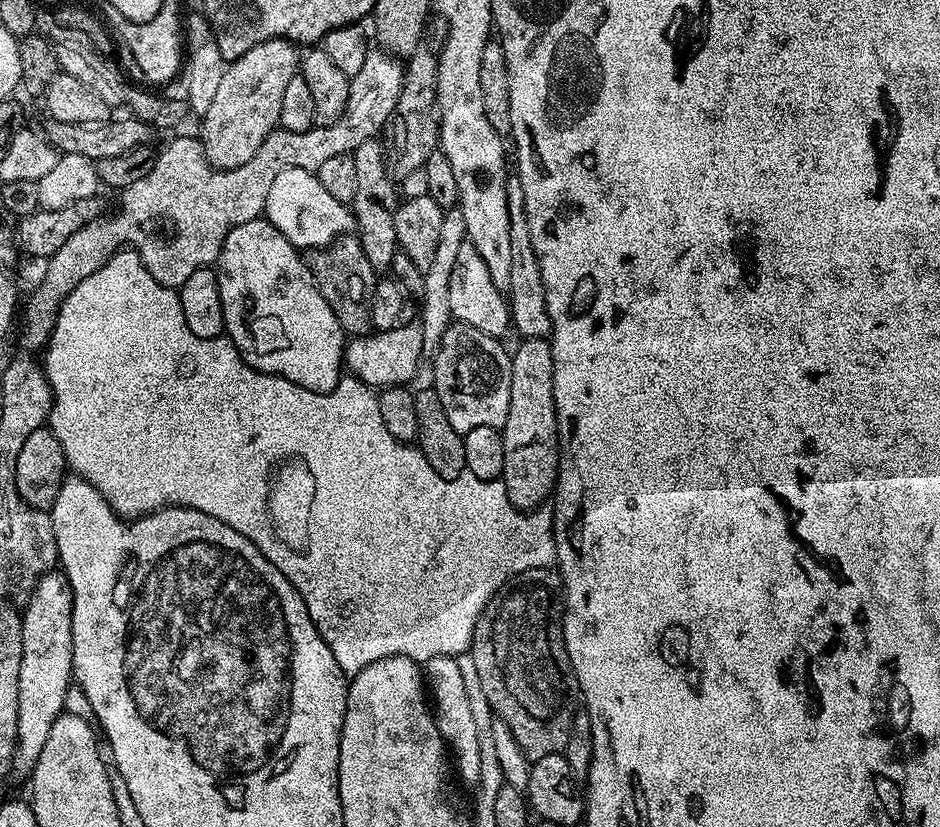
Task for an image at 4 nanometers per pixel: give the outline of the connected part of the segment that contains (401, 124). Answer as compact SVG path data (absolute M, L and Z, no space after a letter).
M417 50L407 57L402 94L386 128L386 159L393 177L399 178L423 168L426 158L437 151L440 121L436 111L436 56Z

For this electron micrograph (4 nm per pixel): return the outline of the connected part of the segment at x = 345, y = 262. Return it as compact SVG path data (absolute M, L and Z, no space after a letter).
M352 234L337 236L327 248L313 251L311 256L313 260L311 263L314 265L312 277L322 294L322 298L326 298L330 310L334 310L334 318L338 318L338 322L344 328L345 333L351 334L353 337L367 333L372 328L372 299L376 289L378 270L374 266L370 266L359 239Z

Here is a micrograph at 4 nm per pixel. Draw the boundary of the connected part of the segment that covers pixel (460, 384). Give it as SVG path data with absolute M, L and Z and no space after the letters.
M453 322L441 338L440 348L434 355L436 365L432 368L432 380L442 400L443 409L450 418L454 430L461 434L474 430L474 426L490 426L503 429L506 414L510 410L510 366L512 358L509 349L504 349L499 339L490 334L482 334L482 330L474 330L474 326L466 326Z

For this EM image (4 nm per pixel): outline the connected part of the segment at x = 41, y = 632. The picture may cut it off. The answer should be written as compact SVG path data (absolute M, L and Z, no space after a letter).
M53 570L48 572L45 576L41 576L36 581L35 588L31 589L28 600L28 609L22 612L22 619L20 625L22 626L22 668L18 670L18 702L14 706L16 713L16 753L12 756L10 765L13 773L24 778L31 777L34 766L38 762L38 754L42 754L42 746L46 746L46 738L50 738L50 726L54 726L54 722L64 712L64 703L68 697L68 689L73 687L74 681L72 679L72 591L68 585L68 577L64 575L63 571Z

